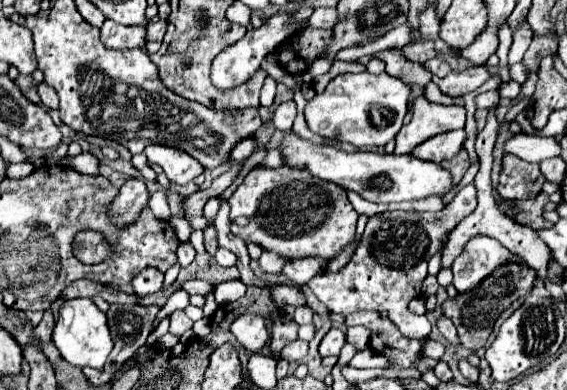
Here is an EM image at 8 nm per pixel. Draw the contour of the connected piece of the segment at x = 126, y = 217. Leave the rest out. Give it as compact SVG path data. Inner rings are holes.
M127 179L117 197L109 203L109 217L115 227L133 223L149 203L149 191L141 179Z

